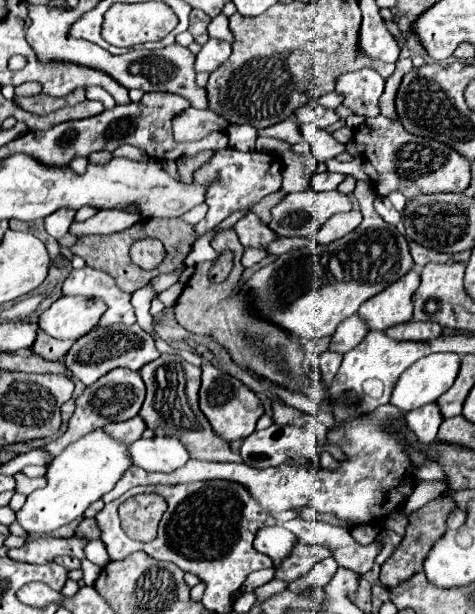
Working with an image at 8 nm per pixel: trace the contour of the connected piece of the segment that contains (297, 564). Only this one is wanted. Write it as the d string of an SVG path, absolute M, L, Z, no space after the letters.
M295 544L291 554L275 570L275 578L283 580L283 582L293 582L293 580L305 576L315 566L315 562L321 562L327 556L331 556L331 552L323 546Z

